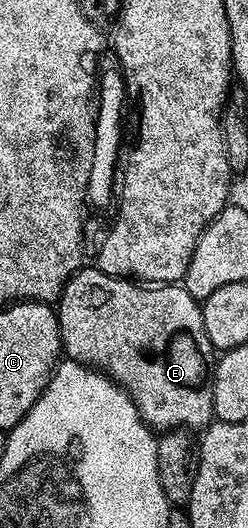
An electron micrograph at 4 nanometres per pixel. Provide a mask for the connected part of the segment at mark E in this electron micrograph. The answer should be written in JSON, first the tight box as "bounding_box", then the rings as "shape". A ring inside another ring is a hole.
{"bounding_box":[55,268,214,432],"shape":[[[81,268],[64,286],[55,307],[60,345],[73,362],[90,366],[108,375],[125,390],[138,408],[140,419],[153,431],[167,432],[181,428],[196,432],[213,421],[214,347],[206,336],[201,303],[180,284],[144,285],[135,280],[115,278],[98,268]]]}

